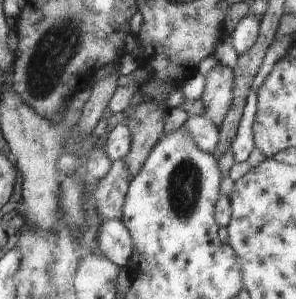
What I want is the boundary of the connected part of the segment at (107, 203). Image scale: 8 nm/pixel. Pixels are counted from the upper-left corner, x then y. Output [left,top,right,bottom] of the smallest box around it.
[93,157,131,219]

